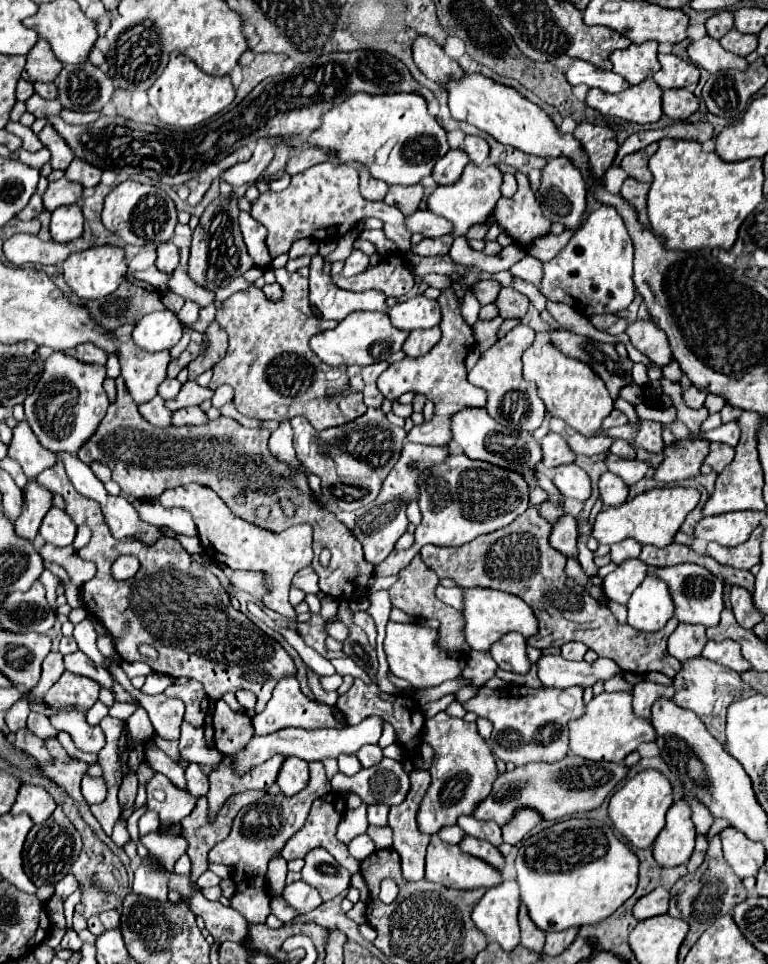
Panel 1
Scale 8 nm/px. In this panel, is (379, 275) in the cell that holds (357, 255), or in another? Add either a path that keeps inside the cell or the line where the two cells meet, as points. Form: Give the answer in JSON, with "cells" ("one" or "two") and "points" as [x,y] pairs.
{"cells":"two","points":[[339,275],[341,277],[346,278],[354,277],[355,275],[358,275],[359,273],[362,273],[364,270],[366,270]]}

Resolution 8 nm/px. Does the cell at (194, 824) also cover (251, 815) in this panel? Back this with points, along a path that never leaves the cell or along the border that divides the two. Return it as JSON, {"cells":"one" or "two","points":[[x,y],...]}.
{"cells":"two","points":[[208,864],[209,851],[217,843],[220,843],[229,836],[233,819],[238,815],[238,812],[243,807],[256,803],[268,794]]}

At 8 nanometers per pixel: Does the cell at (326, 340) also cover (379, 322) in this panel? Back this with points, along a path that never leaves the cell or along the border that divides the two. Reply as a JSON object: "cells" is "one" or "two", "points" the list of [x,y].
{"cells":"one","points":[[356,340]]}

